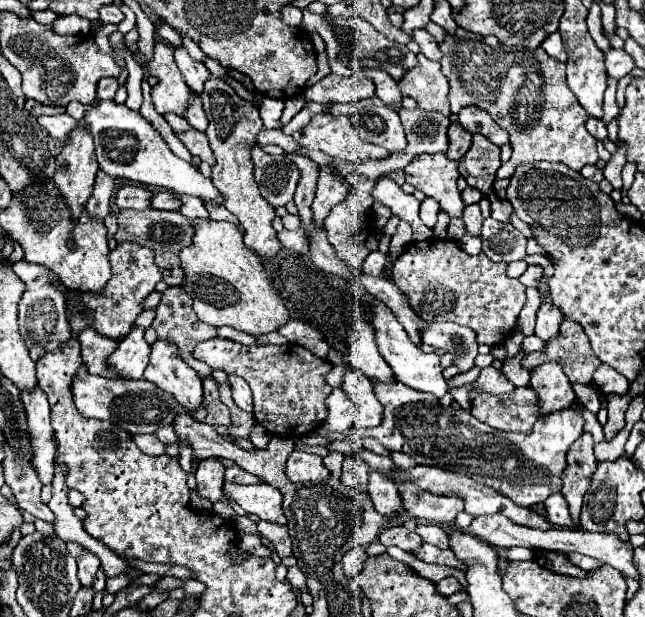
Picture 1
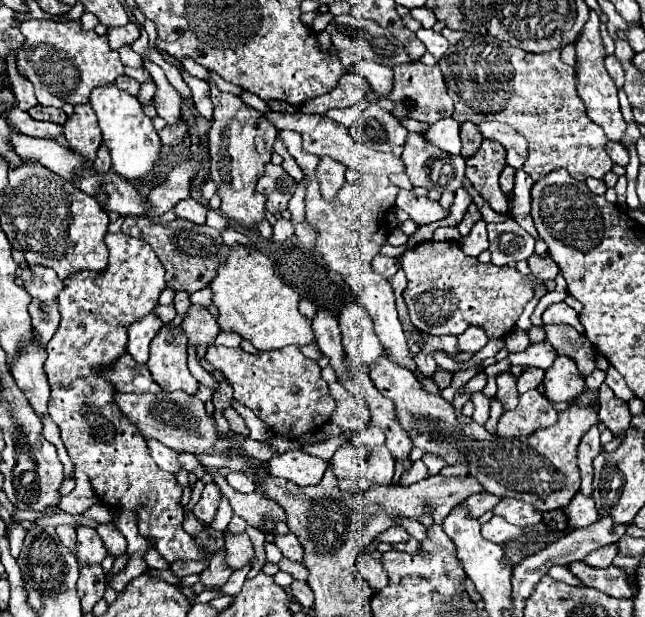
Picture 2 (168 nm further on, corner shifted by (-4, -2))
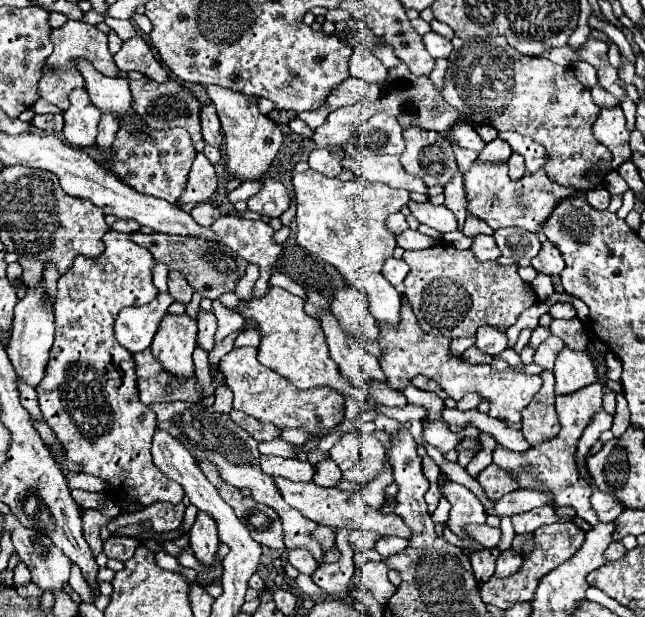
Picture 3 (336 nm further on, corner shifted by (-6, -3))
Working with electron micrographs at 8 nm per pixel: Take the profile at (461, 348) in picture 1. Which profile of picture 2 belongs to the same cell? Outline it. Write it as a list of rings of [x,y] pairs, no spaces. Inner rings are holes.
[[[469,327],[461,337],[459,337],[459,347],[461,351],[469,351],[469,353],[477,353],[487,345],[489,337],[481,327]]]

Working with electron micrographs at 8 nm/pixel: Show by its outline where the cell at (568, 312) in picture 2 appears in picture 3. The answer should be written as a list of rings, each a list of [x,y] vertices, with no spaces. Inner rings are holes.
[[[557,302],[551,306],[549,310],[551,318],[561,318],[561,320],[571,320],[571,318],[577,318],[577,312],[571,304],[565,304],[565,302]]]

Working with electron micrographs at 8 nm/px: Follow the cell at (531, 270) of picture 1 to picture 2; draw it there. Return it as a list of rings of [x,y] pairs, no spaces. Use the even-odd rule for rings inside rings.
[[[533,253],[529,259],[527,259],[529,267],[531,267],[531,275],[543,279],[543,281],[549,281],[549,279],[555,279],[557,273],[559,273],[559,267],[557,263],[551,259],[551,257],[541,257],[537,253]]]

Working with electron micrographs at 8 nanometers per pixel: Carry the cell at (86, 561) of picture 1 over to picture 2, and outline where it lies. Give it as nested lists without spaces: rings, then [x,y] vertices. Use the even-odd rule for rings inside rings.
[[[77,527],[77,561],[81,565],[85,563],[101,563],[107,555],[107,549],[103,547],[101,537],[95,529],[89,527]]]

